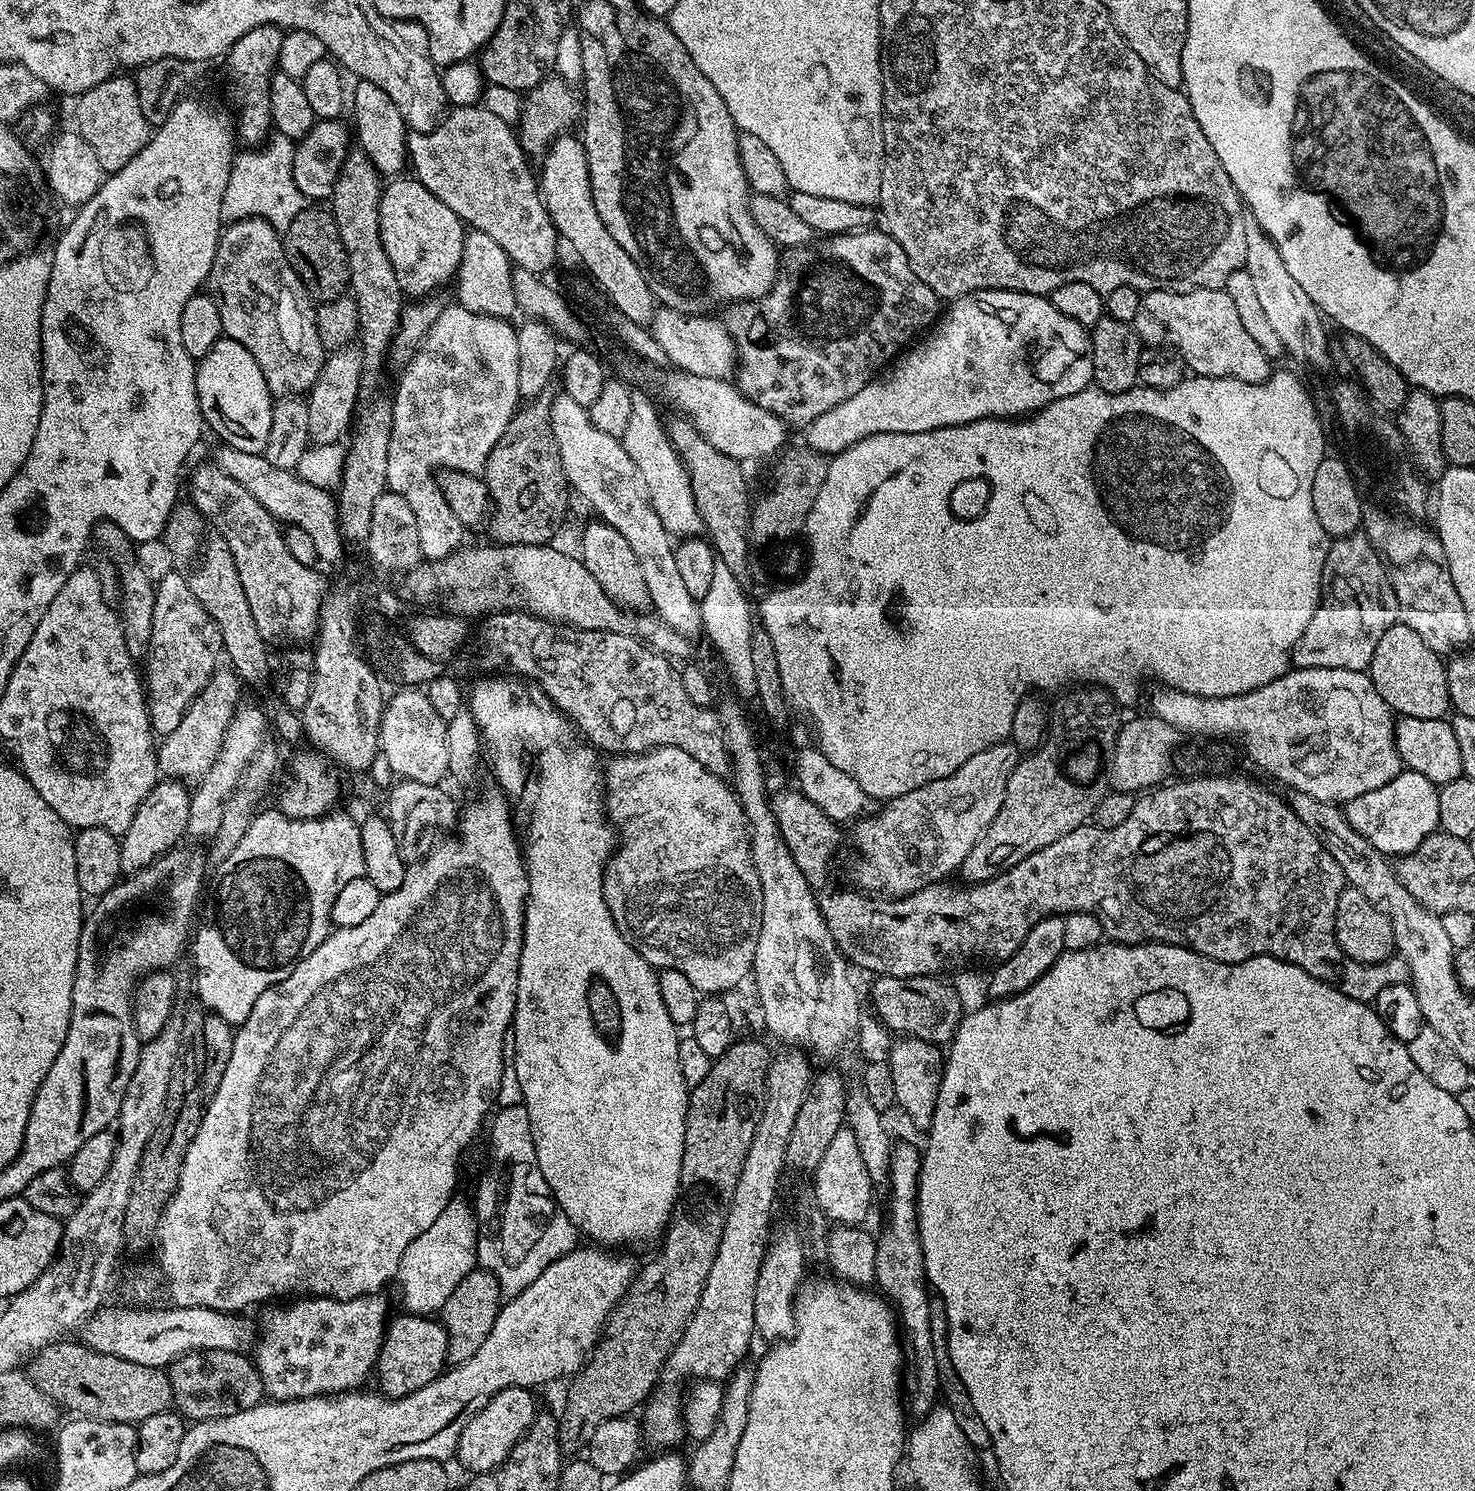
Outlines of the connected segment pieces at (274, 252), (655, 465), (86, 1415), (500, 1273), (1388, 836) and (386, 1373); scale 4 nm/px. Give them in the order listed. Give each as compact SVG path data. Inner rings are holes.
M250 217L247 220L229 223L221 231L206 288L218 306L224 336L234 342L242 342L242 346L250 350L254 362L258 362L258 370L262 370L262 378L266 378L266 386L272 391L273 397L303 397L311 392L326 359L322 338L318 338L317 305L298 278L294 266L290 266L284 253L281 233L276 231L270 222L262 217Z
M639 390L632 393L630 422L624 431L622 443L626 454L630 454L638 470L642 470L642 478L646 478L648 497L658 518L664 523L664 529L676 538L695 537L701 531L702 525L694 502L688 471L680 461L674 446L669 442L665 425L662 420L660 424L659 418L656 417L655 406L648 401L647 394Z
M61 1338L34 1354L26 1365L26 1375L65 1413L72 1412L68 1414L85 1420L139 1426L150 1414L162 1414L173 1407L172 1387L165 1369L138 1366L138 1362L102 1354L83 1342L75 1344L72 1338Z
M515 1103L497 1107L491 1117L492 1149L488 1152L488 1169L476 1188L474 1200L476 1262L483 1271L498 1278L504 1298L522 1294L550 1262L562 1258L578 1244L576 1227L562 1214L546 1186L546 1178L542 1178L542 1170L538 1170L530 1114L526 1114L523 1103Z
M1400 771L1386 786L1370 790L1367 796L1359 796L1343 805L1346 818L1370 846L1389 858L1399 858L1418 850L1424 839L1440 826L1438 818L1439 787L1424 780L1422 774Z
M401 1314L396 1320L393 1319L387 1325L384 1333L384 1342L380 1346L380 1358L376 1362L375 1371L380 1372L379 1391L385 1396L398 1397L410 1394L414 1390L422 1390L430 1382L434 1382L440 1377L440 1373L445 1371L448 1359L448 1335L443 1323L431 1315Z

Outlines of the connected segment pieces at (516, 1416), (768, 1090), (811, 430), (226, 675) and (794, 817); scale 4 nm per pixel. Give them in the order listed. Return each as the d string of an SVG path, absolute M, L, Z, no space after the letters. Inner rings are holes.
M507 1388L494 1394L494 1398L490 1398L490 1402L486 1402L470 1422L466 1422L458 1438L455 1463L460 1463L468 1474L489 1472L503 1463L538 1414L536 1400L532 1396L535 1395L527 1388Z
M792 1046L784 1051L788 1052L780 1052L777 1056L775 1053L771 1057L768 1070L764 1074L764 1108L760 1111L758 1126L754 1130L754 1142L750 1142L750 1150L746 1150L746 1162L742 1162L742 1174L738 1174L738 1186L734 1186L734 1198L730 1198L730 1206L726 1214L726 1226L722 1226L722 1242L718 1242L718 1254L714 1254L714 1266L710 1266L710 1274L706 1274L706 1278L704 1279L702 1298L698 1298L698 1306L694 1310L692 1317L688 1319L688 1325L682 1334L682 1338L677 1342L674 1350L668 1356L667 1367L669 1369L673 1368L680 1376L692 1376L691 1378L695 1378L696 1380L727 1381L733 1371L741 1367L741 1364L745 1361L743 1358L748 1352L748 1347L752 1344L752 1336L754 1340L754 1337L757 1335L756 1323L754 1322L754 1298L756 1297L756 1287L758 1286L758 1274L760 1273L761 1266L764 1264L764 1254L768 1251L768 1245L770 1243L768 1231L772 1228L772 1206L776 1202L776 1190L780 1186L780 1175L786 1172L784 1159L786 1158L786 1146L790 1142L790 1134L794 1130L794 1118L798 1114L798 1110L802 1110L802 1102L806 1098L808 1085L812 1083L812 1077L814 1075L814 1068L808 1065L809 1057L801 1049Z
M978 290L951 301L950 308L952 312L945 311L923 337L925 340L919 341L920 349L912 346L901 351L887 365L886 371L873 376L854 398L838 402L834 410L826 410L826 414L806 425L803 443L831 458L874 434L918 434L979 420L1023 418L1058 398L1070 398L1070 394L1078 394L1092 384L1089 329L1074 322L1074 318L1066 318L1048 296L1010 290Z
M217 670L213 672L210 682L206 682L206 686L199 692L194 698L194 702L186 710L182 722L178 722L176 729L170 730L170 734L159 741L158 768L165 777L181 782L196 782L210 770L210 766L214 766L218 750L222 750L222 738L226 738L226 730L234 718L236 709L242 703L242 697L240 697L242 681L235 671L227 671Z
M799 790L792 792L780 792L771 797L772 813L778 822L778 830L794 862L798 864L798 870L808 879L813 889L819 890L828 880L828 871L832 868L832 859L840 848L840 832L837 821L831 820L810 798L806 798Z

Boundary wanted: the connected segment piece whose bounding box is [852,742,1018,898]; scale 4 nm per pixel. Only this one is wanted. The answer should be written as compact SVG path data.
M1005 742L995 744L970 758L970 762L962 762L954 774L946 778L938 778L934 782L926 782L926 786L918 786L918 790L910 790L906 794L896 796L892 800L883 801L876 813L865 815L855 821L856 829L852 832L852 844L860 855L856 864L856 872L865 889L879 890L889 897L908 896L911 892L922 890L931 884L938 884L949 879L962 866L966 854L974 850L974 842L982 838L986 826L994 822L994 814L1002 806L1002 798L1006 794L1008 775L1015 770L1018 749L1015 744Z

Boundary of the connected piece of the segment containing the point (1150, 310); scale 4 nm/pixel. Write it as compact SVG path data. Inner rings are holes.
M1195 288L1189 292L1146 292L1141 295L1138 314L1134 327L1141 341L1148 346L1167 346L1184 359L1184 367L1189 373L1201 378L1225 380L1234 378L1238 382L1250 382L1254 386L1269 379L1274 371L1273 361L1250 338L1249 332L1242 327L1238 309L1234 307L1234 298L1223 288Z

